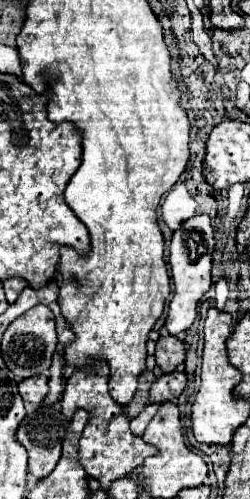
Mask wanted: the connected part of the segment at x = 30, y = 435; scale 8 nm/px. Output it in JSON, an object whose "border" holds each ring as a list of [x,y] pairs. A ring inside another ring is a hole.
{"border":[[[40,404],[20,422],[16,430],[16,440],[28,452],[28,470],[34,478],[40,480],[56,468],[64,436],[66,420],[56,406]]]}

